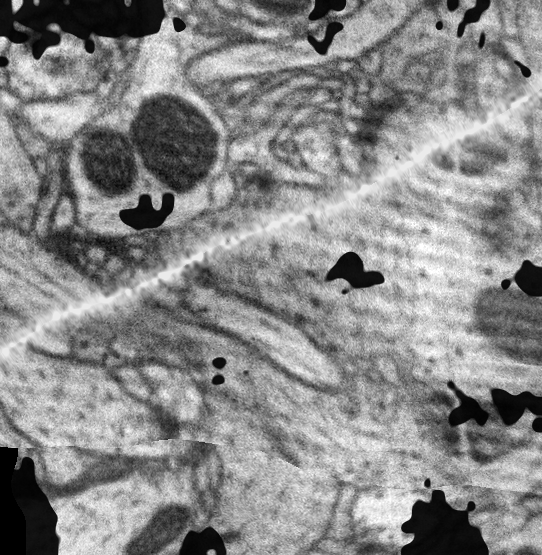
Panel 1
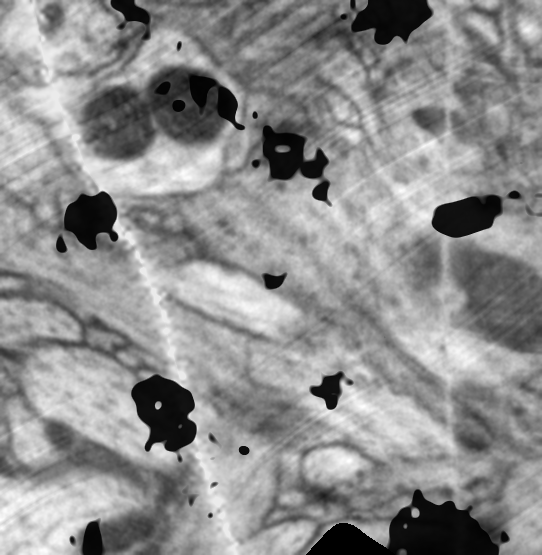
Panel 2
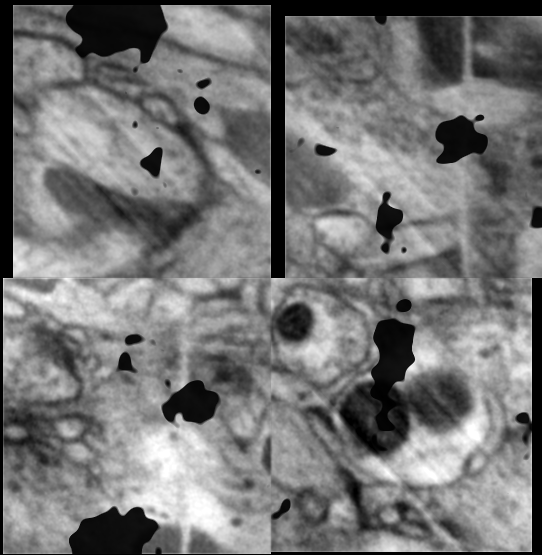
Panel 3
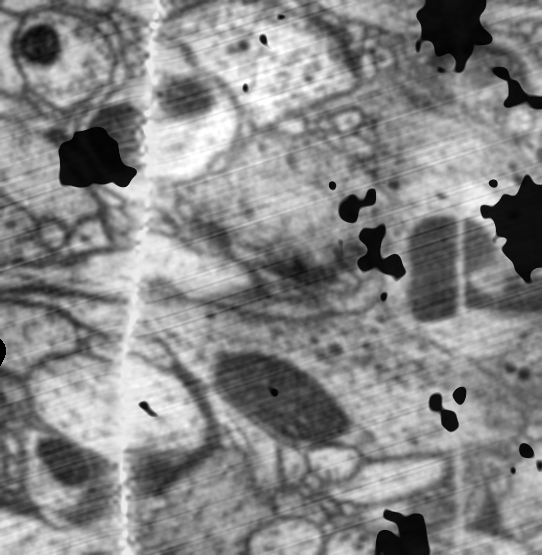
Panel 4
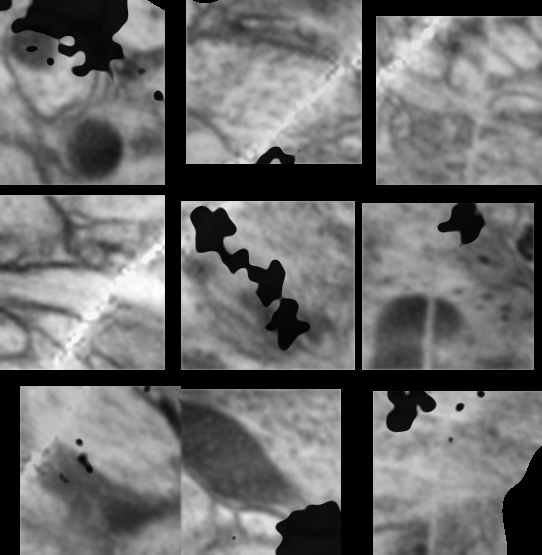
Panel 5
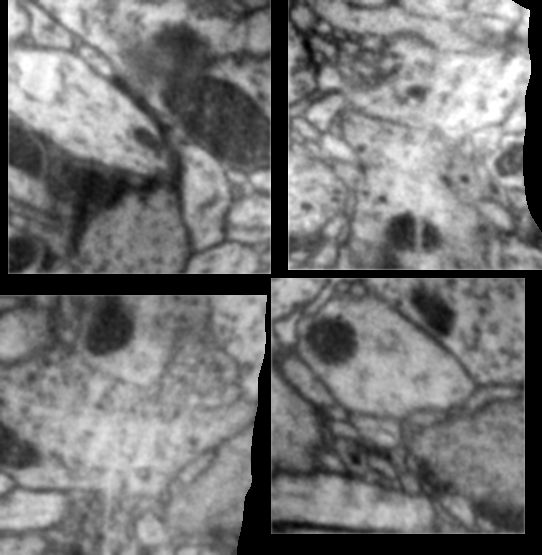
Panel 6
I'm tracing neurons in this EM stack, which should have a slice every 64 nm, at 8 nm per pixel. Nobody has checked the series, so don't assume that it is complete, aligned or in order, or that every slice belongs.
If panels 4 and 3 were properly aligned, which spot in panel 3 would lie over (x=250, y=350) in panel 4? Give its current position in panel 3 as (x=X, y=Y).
(x=256, y=107)

